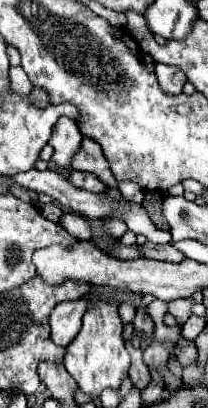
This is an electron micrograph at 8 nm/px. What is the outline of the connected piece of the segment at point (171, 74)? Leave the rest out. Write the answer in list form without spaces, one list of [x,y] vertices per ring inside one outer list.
[[[156,64],[156,78],[160,82],[160,88],[170,96],[182,94],[182,86],[186,84],[186,76],[182,74],[182,70],[168,64]]]

